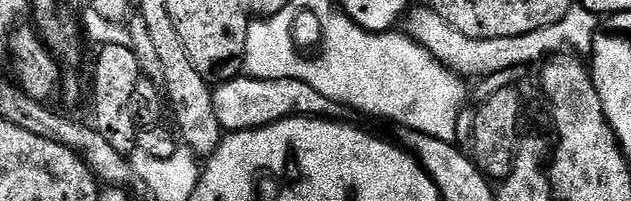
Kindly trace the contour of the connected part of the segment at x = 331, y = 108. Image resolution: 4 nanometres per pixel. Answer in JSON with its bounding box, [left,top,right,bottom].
[212,76,345,131]

